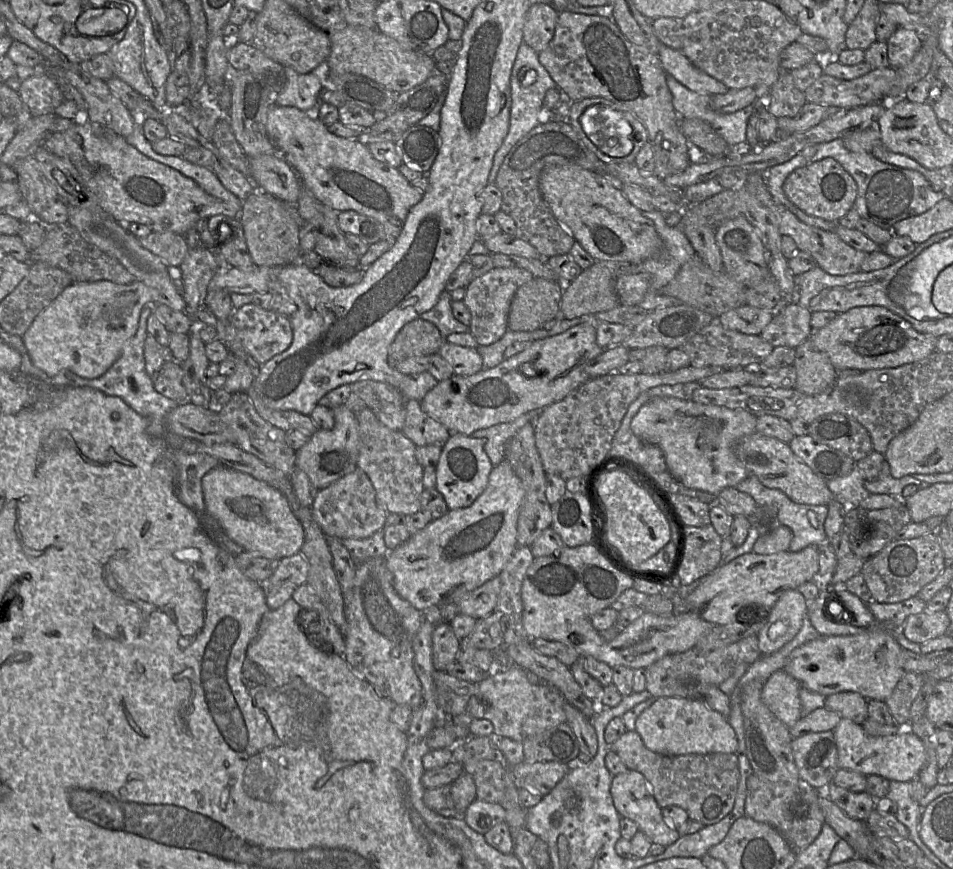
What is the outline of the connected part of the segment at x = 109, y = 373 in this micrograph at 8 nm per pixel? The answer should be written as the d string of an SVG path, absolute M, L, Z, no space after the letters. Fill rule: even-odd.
M144 307L141 311L138 328L133 337L131 337L123 346L121 355L114 362L114 364L106 371L105 374L96 379L82 378L69 370L60 371L57 376L49 377L42 370L33 365L26 350L22 356L20 371L38 377L47 384L53 387L91 387L103 392L109 396L116 396L121 398L130 408L132 408L139 415L144 417L148 423L148 433L155 437L164 437L166 440L166 422L165 417L171 410L176 408L179 404L155 390L151 377L147 374L145 369L144 359L144 342L147 337L147 320L152 312L152 307Z

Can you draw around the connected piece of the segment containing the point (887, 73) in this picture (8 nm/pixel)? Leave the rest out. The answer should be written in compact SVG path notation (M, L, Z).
M872 69L867 74L842 80L822 74L804 91L807 102L825 107L852 109L882 103L894 85L896 69Z

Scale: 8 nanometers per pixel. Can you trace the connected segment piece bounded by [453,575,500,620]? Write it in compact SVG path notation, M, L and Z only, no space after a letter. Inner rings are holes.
M498 575L458 599L454 599L453 602L458 606L459 613L479 620L494 611L499 591L500 577Z

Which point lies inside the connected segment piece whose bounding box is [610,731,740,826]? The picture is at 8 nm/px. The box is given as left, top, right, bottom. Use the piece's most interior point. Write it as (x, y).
(705, 785)

